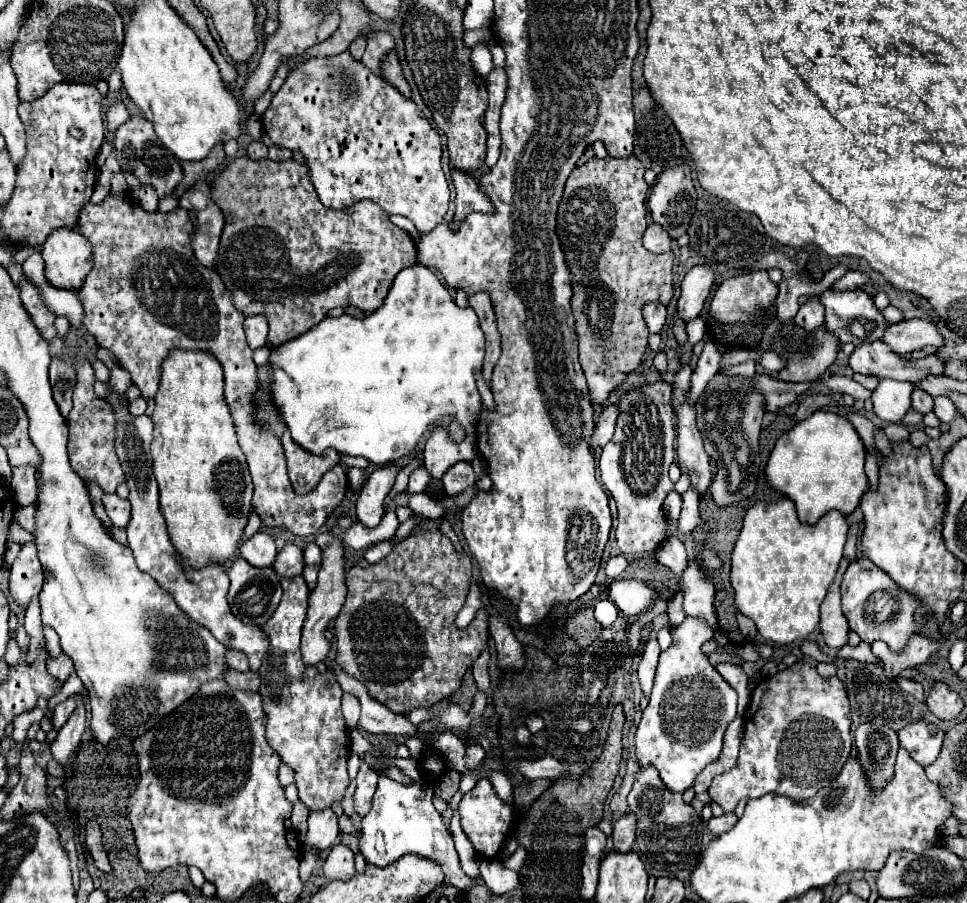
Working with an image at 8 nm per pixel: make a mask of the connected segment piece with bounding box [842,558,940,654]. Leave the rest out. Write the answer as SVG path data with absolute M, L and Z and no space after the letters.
M860 558L850 562L848 570L844 572L842 580L842 612L848 618L850 630L856 632L864 642L872 644L876 640L882 640L888 644L890 652L898 654L906 648L912 634L922 634L930 640L940 638L940 630L936 620L932 620L932 612L926 616L926 624L916 628L914 614L916 614L916 596L910 592L904 592L892 578L888 578L886 572L882 572L878 566L874 566L868 558Z

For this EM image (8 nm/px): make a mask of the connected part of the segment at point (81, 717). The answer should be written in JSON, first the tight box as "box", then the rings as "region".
{"box":[50,688,86,766],"region":[[[86,688],[78,694],[78,700],[80,700],[78,708],[76,708],[74,714],[68,718],[68,722],[60,728],[56,740],[54,740],[52,746],[50,746],[52,756],[54,756],[62,766],[68,764],[68,758],[70,758],[70,754],[78,748],[80,736],[82,736],[82,732],[84,732],[84,722],[86,722],[86,710],[84,710]]]}

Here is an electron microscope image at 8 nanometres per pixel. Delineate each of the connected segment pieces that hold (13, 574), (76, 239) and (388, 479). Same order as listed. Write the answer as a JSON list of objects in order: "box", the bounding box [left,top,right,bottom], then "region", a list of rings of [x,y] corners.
[{"box":[8,542,44,610],"region":[[[34,542],[22,544],[22,550],[20,550],[16,562],[10,566],[8,582],[10,582],[10,586],[8,586],[10,596],[22,610],[26,610],[30,600],[40,594],[44,574],[42,574],[40,560],[36,556],[36,544]]]},{"box":[42,228,92,290],"region":[[[60,228],[42,246],[46,280],[64,290],[80,290],[92,270],[92,246],[76,230]]]},{"box":[356,462,398,528],"region":[[[394,462],[388,466],[376,468],[370,474],[370,478],[364,482],[360,496],[358,496],[358,502],[356,502],[358,522],[362,522],[368,528],[374,528],[380,524],[380,520],[384,516],[382,502],[384,502],[386,494],[392,490],[396,474],[398,474],[398,466]]]}]

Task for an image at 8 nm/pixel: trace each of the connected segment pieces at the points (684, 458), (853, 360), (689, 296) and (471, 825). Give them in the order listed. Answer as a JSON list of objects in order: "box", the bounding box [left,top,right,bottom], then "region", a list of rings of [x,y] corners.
[{"box":[672,364,712,492],"region":[[[682,364],[680,372],[674,378],[674,392],[672,392],[672,406],[678,416],[678,466],[690,472],[692,486],[698,492],[706,492],[712,484],[710,472],[710,458],[702,446],[702,436],[696,428],[696,410],[694,406],[686,404],[686,390],[690,384],[692,366]]]},{"box":[848,340,944,383],"region":[[[882,340],[872,344],[860,344],[850,354],[848,366],[860,374],[872,374],[876,378],[901,382],[919,383],[928,374],[942,374],[944,360],[938,356],[928,356],[920,360],[906,360],[892,352]]]},{"box":[678,266,714,322],"region":[[[694,266],[682,280],[682,294],[678,298],[678,314],[684,322],[700,316],[704,300],[714,284],[714,272],[704,266]]]},{"box":[460,780,516,858],"region":[[[480,780],[480,784],[474,790],[466,792],[462,796],[460,820],[462,820],[462,830],[466,832],[474,850],[480,852],[484,858],[492,858],[500,852],[504,840],[508,838],[512,824],[516,820],[516,814],[514,814],[514,808],[510,804],[506,804],[504,800],[498,798],[490,780]]]}]

